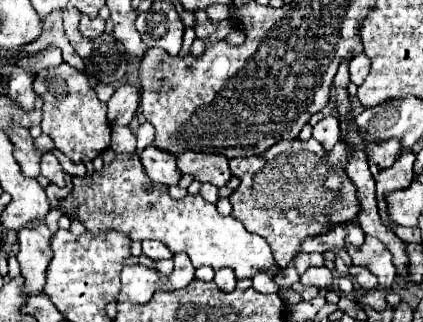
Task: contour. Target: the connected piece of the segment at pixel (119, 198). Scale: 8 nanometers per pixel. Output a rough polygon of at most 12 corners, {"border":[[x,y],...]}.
{"border":[[116,153],[60,201],[92,233],[162,241],[194,267],[274,277],[264,237],[178,201]]}

